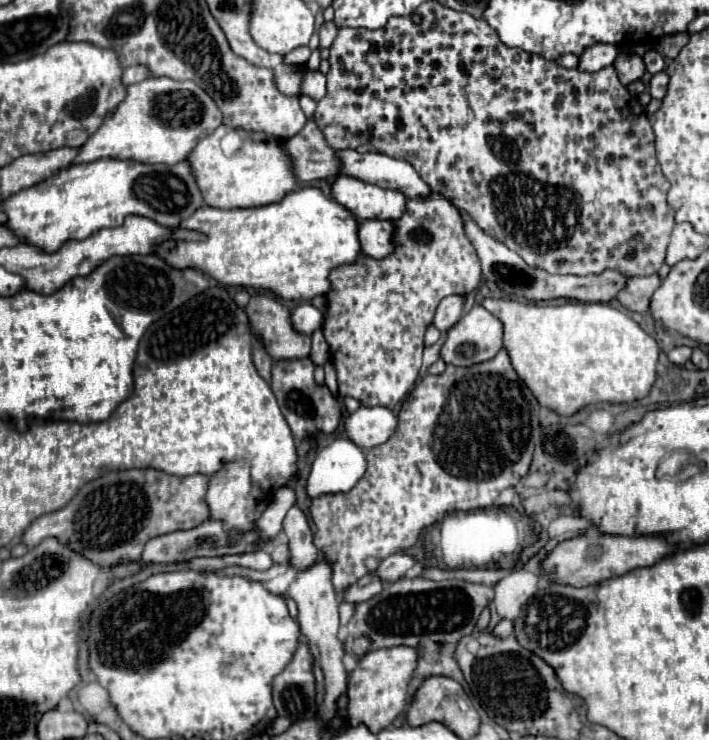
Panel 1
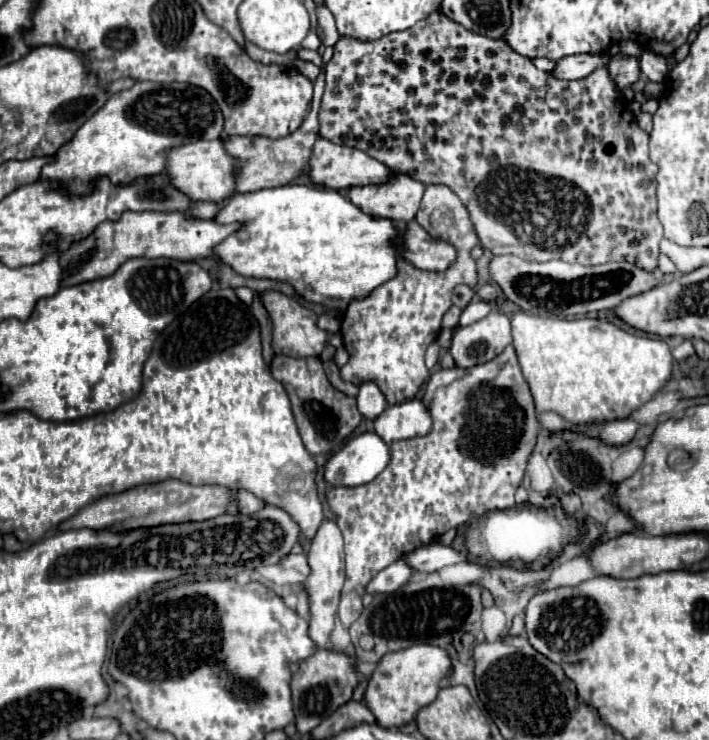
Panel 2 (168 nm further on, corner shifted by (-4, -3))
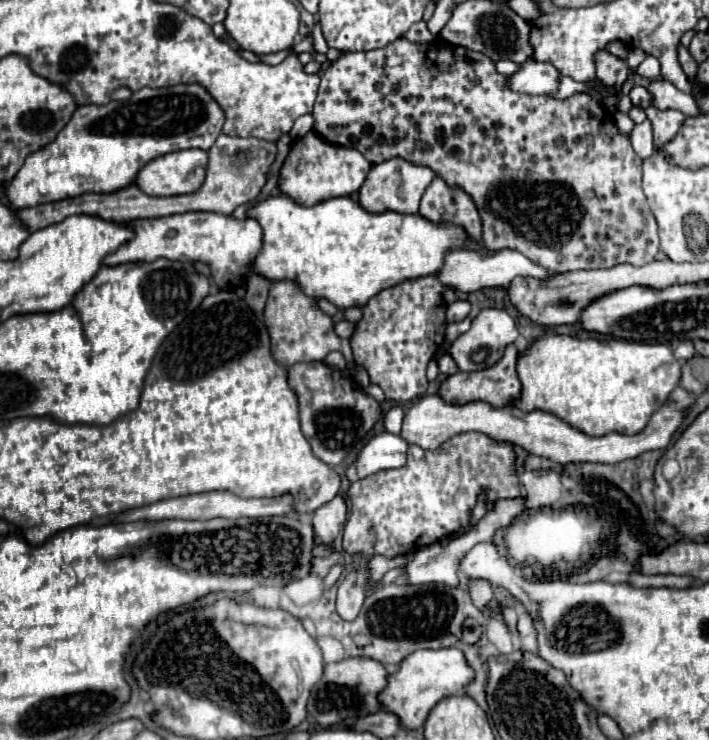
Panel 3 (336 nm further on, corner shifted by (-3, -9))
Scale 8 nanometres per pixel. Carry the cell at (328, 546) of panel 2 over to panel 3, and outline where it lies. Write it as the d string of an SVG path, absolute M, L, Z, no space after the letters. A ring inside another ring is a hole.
M334 498L330 504L324 504L314 512L314 534L322 546L332 548L336 538L342 534L346 524L346 502L342 498Z

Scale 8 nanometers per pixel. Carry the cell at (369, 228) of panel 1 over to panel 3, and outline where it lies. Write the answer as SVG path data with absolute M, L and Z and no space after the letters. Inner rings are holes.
M452 248L450 252L446 252L444 258L444 266L438 272L438 280L446 286L452 286L454 290L462 290L462 292L476 292L480 288L508 288L510 280L516 276L534 276L534 278L546 278L552 272L548 272L546 268L530 262L526 256L522 256L516 250L502 250L496 254L480 254L476 250L470 248Z

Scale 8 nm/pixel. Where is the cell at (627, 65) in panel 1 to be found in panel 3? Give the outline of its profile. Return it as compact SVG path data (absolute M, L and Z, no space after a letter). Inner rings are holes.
M606 50L598 52L598 56L596 56L596 78L598 78L604 86L618 90L618 88L628 80L630 72L632 72L632 70L628 68L628 64L626 64L624 60L612 56L612 54L606 52Z

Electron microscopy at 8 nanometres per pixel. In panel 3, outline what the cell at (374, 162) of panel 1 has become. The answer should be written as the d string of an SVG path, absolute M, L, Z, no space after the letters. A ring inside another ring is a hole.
M308 132L300 140L296 138L292 142L292 148L280 170L278 186L298 204L314 206L326 198L356 194L364 184L370 168L372 164L366 162L366 158L358 150L342 148L338 144L326 144L326 140L322 140L318 134Z

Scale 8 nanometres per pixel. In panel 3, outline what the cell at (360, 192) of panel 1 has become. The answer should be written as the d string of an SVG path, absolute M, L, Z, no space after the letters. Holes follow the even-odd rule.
M386 160L384 164L376 164L370 170L370 176L366 178L366 182L362 184L360 192L358 192L358 202L366 212L374 212L374 214L382 214L386 210L390 212L398 212L398 214L418 214L418 206L420 206L420 198L424 194L424 190L430 186L434 178L434 172L430 168L422 168L422 166L414 166L406 160Z

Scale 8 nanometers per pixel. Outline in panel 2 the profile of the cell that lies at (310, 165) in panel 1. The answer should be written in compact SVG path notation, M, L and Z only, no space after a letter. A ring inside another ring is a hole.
M323 66L321 74L315 80L315 96L311 104L311 112L305 118L305 122L295 130L293 134L285 138L263 138L263 136L223 136L223 144L227 146L227 154L231 154L239 162L239 178L235 180L235 192L257 192L263 188L277 188L285 186L291 182L291 178L301 176L307 172L307 164L311 158L313 142L319 136L319 122L317 122L317 112L323 96L323 86L325 86L325 76L323 76Z

